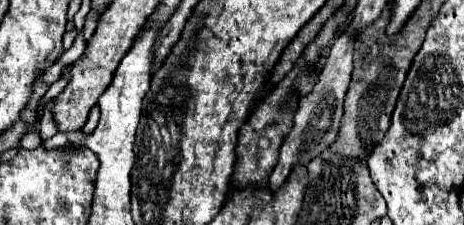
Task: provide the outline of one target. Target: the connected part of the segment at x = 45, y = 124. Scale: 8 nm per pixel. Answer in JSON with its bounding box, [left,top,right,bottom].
[39,100,58,141]

